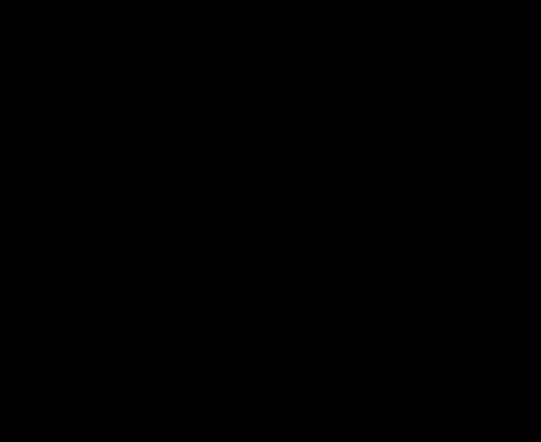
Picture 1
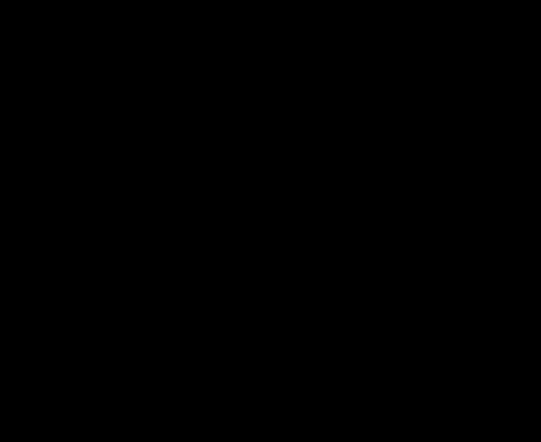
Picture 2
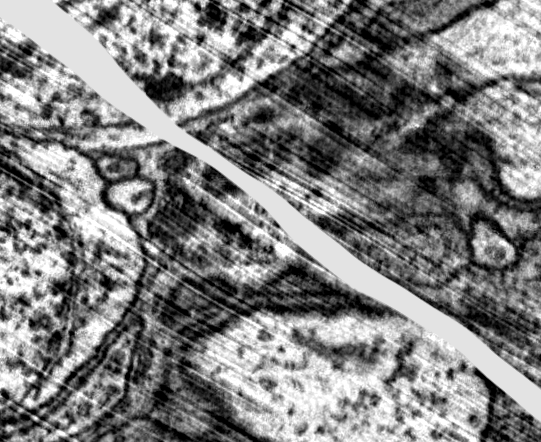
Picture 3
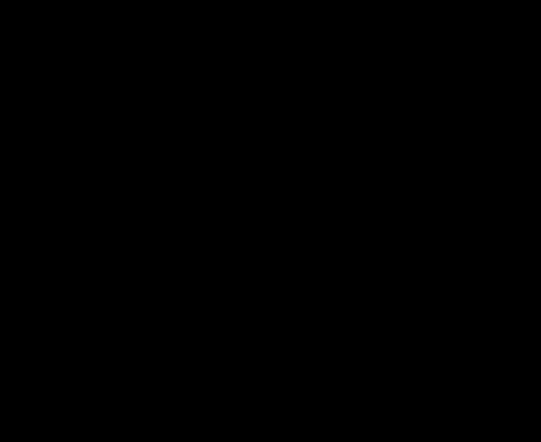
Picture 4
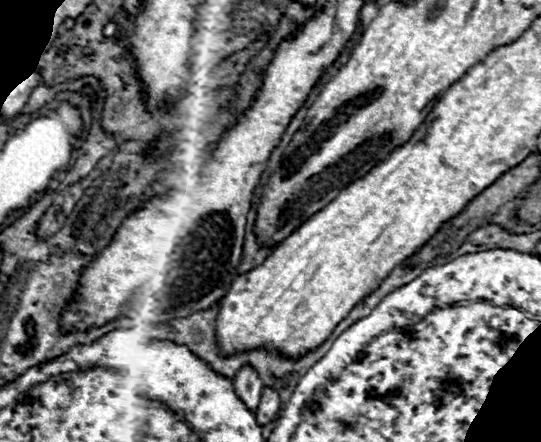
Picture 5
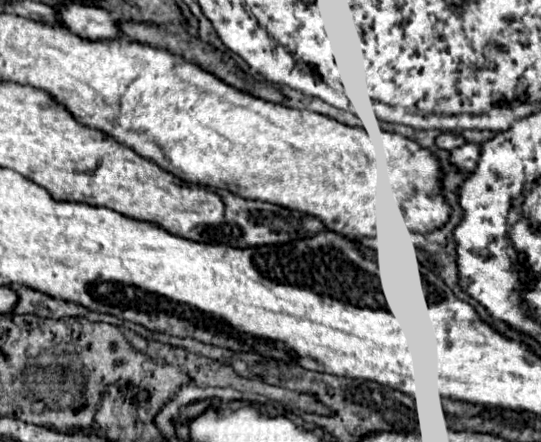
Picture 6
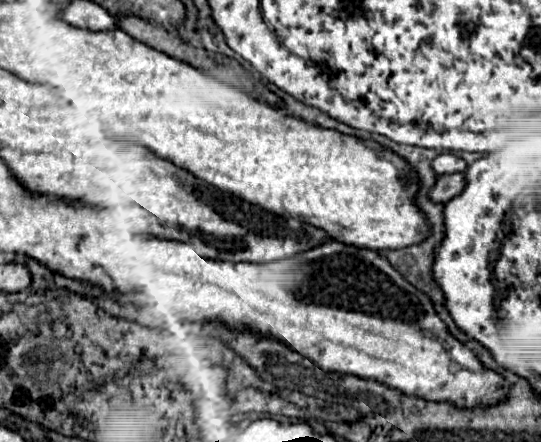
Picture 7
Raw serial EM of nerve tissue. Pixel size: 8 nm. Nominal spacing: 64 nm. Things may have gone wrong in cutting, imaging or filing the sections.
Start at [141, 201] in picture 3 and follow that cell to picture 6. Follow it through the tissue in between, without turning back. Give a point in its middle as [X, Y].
[463, 160]

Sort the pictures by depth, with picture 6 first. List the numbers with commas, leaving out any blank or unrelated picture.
6, 7, 5, 3

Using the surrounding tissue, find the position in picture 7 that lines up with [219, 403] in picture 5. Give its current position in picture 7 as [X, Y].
[462, 212]

